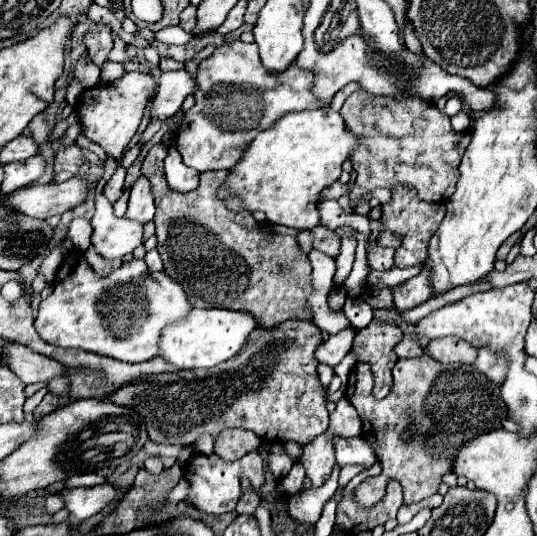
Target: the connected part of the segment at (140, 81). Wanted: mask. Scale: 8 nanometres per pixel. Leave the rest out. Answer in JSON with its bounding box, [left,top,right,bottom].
[76,71,156,159]

